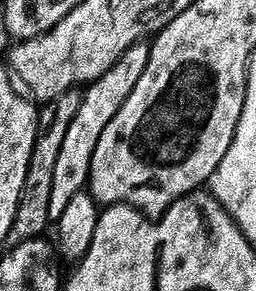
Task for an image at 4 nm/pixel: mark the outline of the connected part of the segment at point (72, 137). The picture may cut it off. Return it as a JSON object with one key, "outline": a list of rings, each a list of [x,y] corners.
{"outline":[[[147,40],[135,41],[112,66],[98,79],[94,79],[89,85],[83,86],[82,104],[74,115],[70,128],[66,131],[62,148],[58,151],[58,163],[54,166],[54,191],[50,191],[49,218],[55,219],[62,215],[66,203],[88,184],[88,172],[90,171],[90,159],[94,155],[94,146],[98,144],[98,135],[102,135],[106,123],[118,115],[118,107],[126,103],[126,95],[134,91],[142,71],[146,71],[146,59],[148,58],[149,42]]]}

